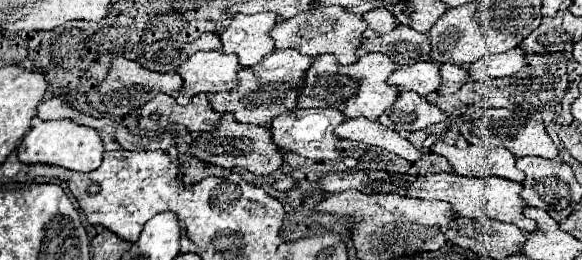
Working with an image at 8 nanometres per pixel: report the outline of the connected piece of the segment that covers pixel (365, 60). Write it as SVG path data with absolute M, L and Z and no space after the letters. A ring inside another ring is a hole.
M366 53L352 65L338 65L332 55L320 55L312 61L306 71L304 87L298 95L296 109L312 109L312 107L332 107L338 109L346 119L366 117L376 121L384 109L388 109L398 99L398 89L390 87L386 79L394 71L394 63L380 53Z

